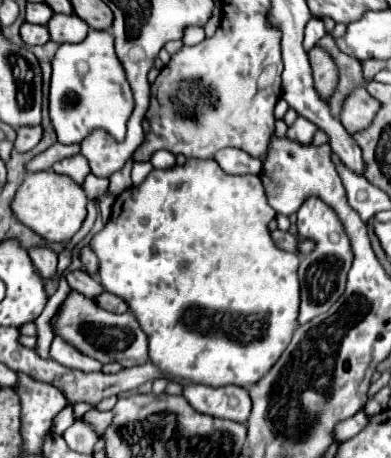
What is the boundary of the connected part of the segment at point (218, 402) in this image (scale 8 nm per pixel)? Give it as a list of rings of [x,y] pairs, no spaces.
[[[178,380],[178,382],[182,382],[186,386],[184,396],[194,406],[194,410],[200,410],[200,412],[216,416],[216,418],[228,418],[228,420],[234,420],[234,422],[242,422],[242,424],[248,422],[248,416],[250,416],[250,410],[252,410],[252,400],[250,400],[246,388],[242,388],[242,386],[210,388],[210,386],[202,386],[202,384],[200,386],[198,384],[186,384],[184,380]]]

